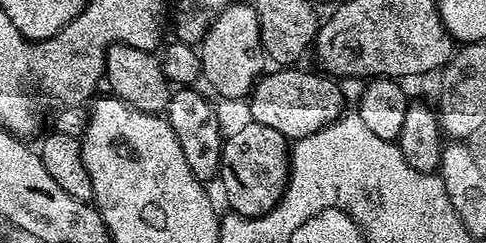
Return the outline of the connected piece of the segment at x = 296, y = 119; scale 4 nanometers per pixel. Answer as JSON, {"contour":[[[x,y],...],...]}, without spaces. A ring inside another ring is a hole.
{"contour":[[[283,66],[271,71],[260,76],[251,90],[250,119],[254,123],[269,126],[289,142],[294,142],[317,134],[344,115],[343,92],[339,89],[338,79],[318,71],[306,72],[303,66]]]}

